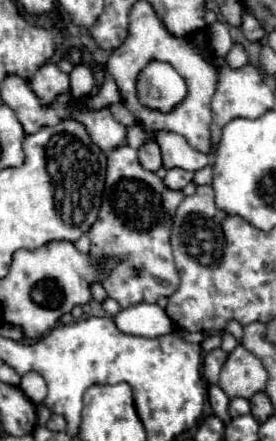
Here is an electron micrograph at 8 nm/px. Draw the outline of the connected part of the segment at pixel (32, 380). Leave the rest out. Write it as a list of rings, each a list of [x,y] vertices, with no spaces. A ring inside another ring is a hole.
[[[33,371],[21,377],[21,385],[19,385],[19,387],[23,389],[25,395],[29,395],[29,399],[31,399],[35,405],[41,403],[41,401],[45,399],[45,395],[47,395],[45,379],[43,379],[39,373],[33,373]]]

